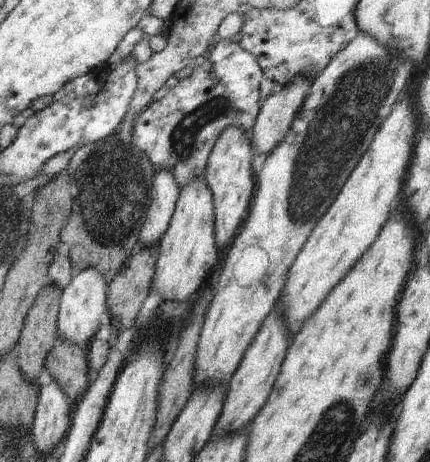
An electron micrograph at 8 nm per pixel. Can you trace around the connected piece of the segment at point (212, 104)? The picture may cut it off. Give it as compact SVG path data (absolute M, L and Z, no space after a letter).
M230 40L214 42L209 52L210 57L200 60L190 77L180 80L163 99L148 105L148 108L140 113L133 126L132 143L148 155L156 171L160 166L171 170L179 189L196 176L205 174L210 153L225 128L236 125L241 129L252 131L262 103L259 86L264 74L256 57L241 49L238 43Z

